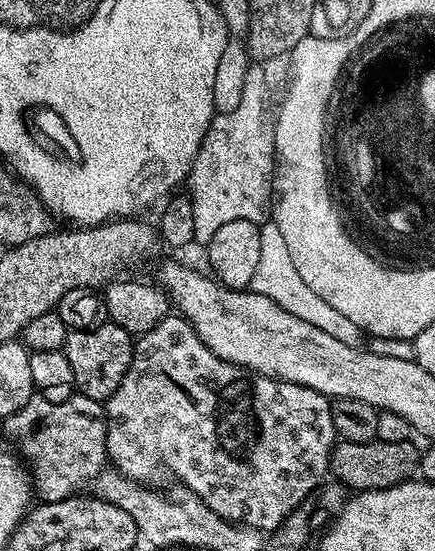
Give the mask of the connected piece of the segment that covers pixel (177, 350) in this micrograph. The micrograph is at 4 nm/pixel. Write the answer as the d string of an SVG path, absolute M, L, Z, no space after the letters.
M168 315L157 327L142 334L134 342L133 359L129 363L129 371L125 371L125 379L121 379L121 387L113 391L113 395L105 402L108 419L107 455L114 468L130 481L138 483L150 482L150 477L158 469L168 469L180 477L186 488L194 491L210 509L221 515L226 521L248 525L260 531L276 529L284 519L301 504L306 497L312 496L324 484L331 468L331 450L337 444L337 434L333 423L331 401L324 393L313 391L309 387L301 387L297 383L275 381L271 377L263 377L249 369L243 369L228 361L222 361L197 335L197 331L182 315Z

